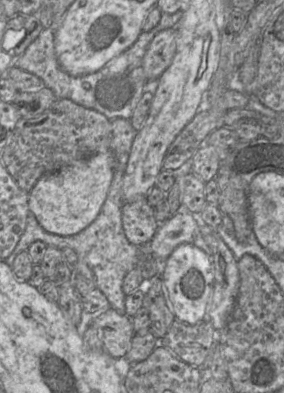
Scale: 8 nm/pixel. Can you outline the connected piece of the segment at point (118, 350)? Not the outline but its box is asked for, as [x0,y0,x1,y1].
[91,308,135,358]

